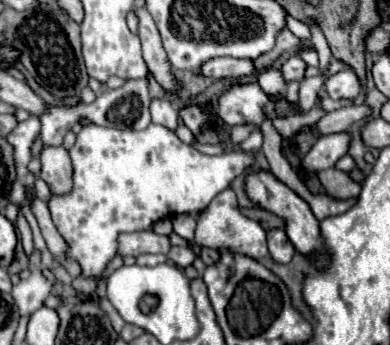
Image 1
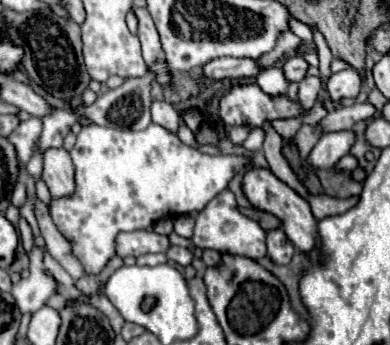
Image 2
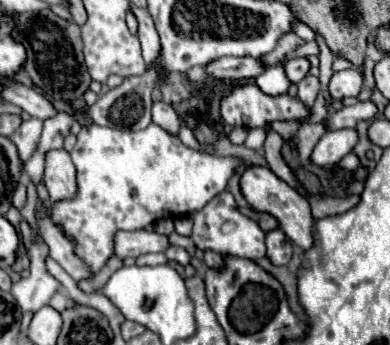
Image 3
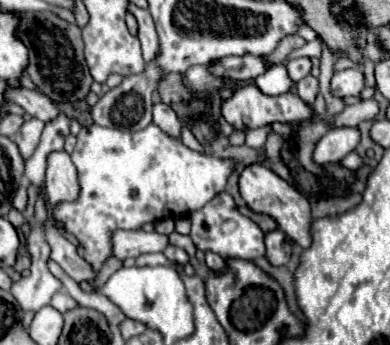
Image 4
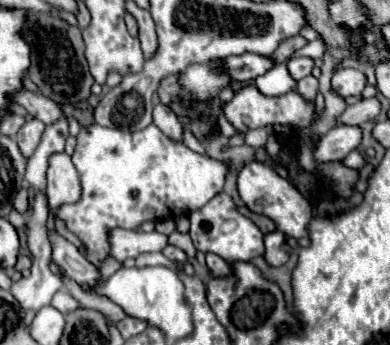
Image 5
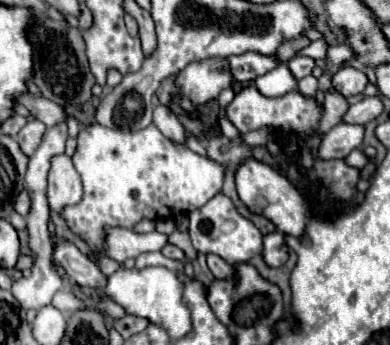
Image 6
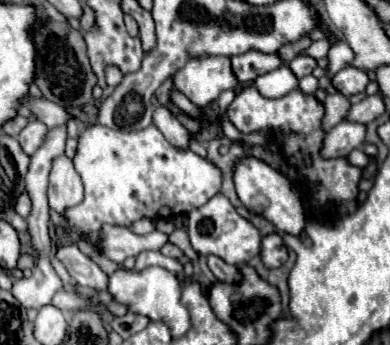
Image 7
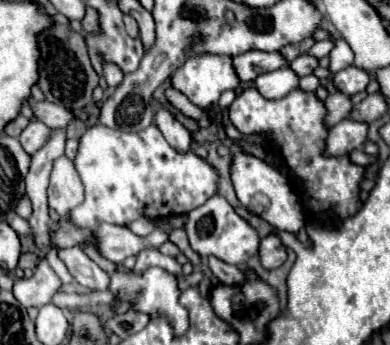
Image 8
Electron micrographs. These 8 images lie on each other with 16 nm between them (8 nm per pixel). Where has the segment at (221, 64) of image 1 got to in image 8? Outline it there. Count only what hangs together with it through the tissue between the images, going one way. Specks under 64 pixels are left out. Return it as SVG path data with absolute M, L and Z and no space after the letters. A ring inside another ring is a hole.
M246 52L234 58L240 80L254 80L258 74L288 68L288 60L280 52Z

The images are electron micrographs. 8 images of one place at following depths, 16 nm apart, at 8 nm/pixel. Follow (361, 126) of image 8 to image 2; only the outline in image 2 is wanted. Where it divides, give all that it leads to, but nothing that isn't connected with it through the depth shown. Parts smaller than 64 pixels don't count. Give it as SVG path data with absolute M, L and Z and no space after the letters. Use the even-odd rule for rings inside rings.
M352 130L328 132L318 140L314 150L310 152L308 164L318 166L318 168L332 168L342 156L350 152L354 142L356 142L356 134Z

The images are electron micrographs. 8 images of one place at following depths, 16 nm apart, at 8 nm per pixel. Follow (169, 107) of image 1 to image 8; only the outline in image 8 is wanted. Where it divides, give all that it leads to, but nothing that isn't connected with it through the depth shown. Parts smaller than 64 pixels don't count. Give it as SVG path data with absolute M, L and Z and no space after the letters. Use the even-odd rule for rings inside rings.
M164 108L158 110L154 124L160 128L160 132L164 134L164 138L168 140L168 144L170 144L176 152L180 152L180 154L192 152L194 140L192 140L192 136L190 136L190 132L188 132L168 110L164 110Z

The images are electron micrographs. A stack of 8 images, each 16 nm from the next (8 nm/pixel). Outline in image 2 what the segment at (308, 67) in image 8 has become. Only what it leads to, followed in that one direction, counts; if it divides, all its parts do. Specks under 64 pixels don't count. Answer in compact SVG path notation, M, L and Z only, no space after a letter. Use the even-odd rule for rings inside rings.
M294 56L294 58L288 58L284 62L284 74L290 82L300 82L304 76L306 76L306 70L308 70L308 62L300 56Z

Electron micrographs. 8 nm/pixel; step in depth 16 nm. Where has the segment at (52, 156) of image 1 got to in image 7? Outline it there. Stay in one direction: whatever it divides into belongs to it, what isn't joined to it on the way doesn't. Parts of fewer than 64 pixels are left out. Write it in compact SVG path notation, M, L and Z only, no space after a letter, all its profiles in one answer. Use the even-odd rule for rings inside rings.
M58 156L50 172L50 186L48 186L50 208L56 210L60 216L64 216L66 210L80 204L82 198L84 188L72 160L68 156Z

